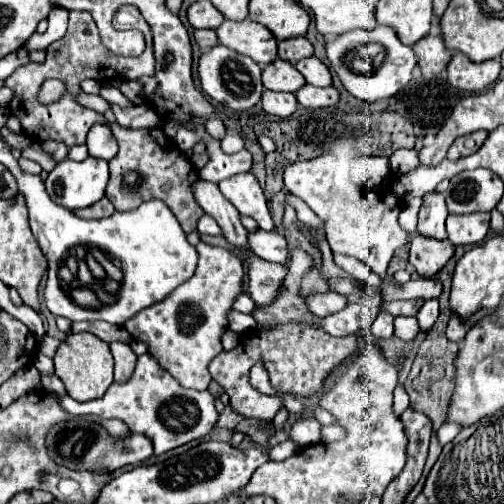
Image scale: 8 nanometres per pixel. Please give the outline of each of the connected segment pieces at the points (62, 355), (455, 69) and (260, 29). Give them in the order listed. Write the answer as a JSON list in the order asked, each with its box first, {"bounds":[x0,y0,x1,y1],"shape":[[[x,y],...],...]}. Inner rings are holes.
[{"bounds":[54,333,114,401],"shape":[[[70,333],[54,355],[54,367],[56,375],[64,381],[68,395],[76,401],[92,401],[96,397],[102,397],[112,385],[114,359],[110,347],[106,341],[98,339],[92,333]]]},{"bounds":[448,53,502,93],"shape":[[[454,53],[452,61],[448,63],[448,81],[452,87],[478,93],[496,83],[502,67],[498,61],[482,61],[482,63],[472,63],[464,53]]]},{"bounds":[216,19,278,67],"shape":[[[224,19],[224,23],[216,31],[222,45],[252,57],[260,67],[272,63],[278,57],[278,43],[274,35],[264,25],[254,23],[252,19]]]}]

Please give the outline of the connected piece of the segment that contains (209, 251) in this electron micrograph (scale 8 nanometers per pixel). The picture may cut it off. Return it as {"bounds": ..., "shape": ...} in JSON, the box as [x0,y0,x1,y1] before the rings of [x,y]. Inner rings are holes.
{"bounds":[124,243,242,391],"shape":[[[206,243],[196,245],[200,261],[190,281],[182,283],[168,299],[154,303],[124,323],[128,333],[148,345],[148,353],[166,369],[180,385],[204,391],[210,383],[208,363],[222,353],[222,331],[226,331],[226,313],[236,295],[242,293],[242,267],[236,255]]]}

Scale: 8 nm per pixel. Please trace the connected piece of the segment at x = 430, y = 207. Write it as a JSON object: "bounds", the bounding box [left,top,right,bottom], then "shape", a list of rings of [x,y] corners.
{"bounds":[418,193,448,241],"shape":[[[442,193],[424,195],[424,205],[418,213],[418,235],[444,241],[446,239],[446,229],[444,229],[446,217],[448,217],[448,209],[444,203],[444,195]]]}

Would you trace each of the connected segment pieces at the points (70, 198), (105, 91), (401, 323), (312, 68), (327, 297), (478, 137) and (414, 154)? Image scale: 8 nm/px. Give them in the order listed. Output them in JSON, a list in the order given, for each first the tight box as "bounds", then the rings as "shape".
[{"bounds":[46,157,110,209],"shape":[[[86,157],[84,161],[64,159],[46,179],[46,191],[52,201],[66,209],[80,209],[94,205],[104,197],[110,179],[108,161]]]},{"bounds":[100,85,134,107],"shape":[[[102,85],[100,95],[102,95],[106,101],[114,103],[114,105],[120,105],[120,107],[134,107],[134,103],[128,101],[128,97],[126,97],[120,89],[116,89],[116,87],[112,87],[112,85]]]},{"bounds":[394,317,420,341],"shape":[[[396,317],[394,319],[394,329],[396,329],[394,337],[402,339],[402,341],[412,341],[420,333],[416,317]]]},{"bounds":[296,57,332,87],"shape":[[[306,57],[296,63],[296,69],[304,75],[306,83],[316,87],[328,87],[332,83],[328,67],[318,57]]]},{"bounds":[308,291,348,317],"shape":[[[328,291],[324,295],[310,295],[308,297],[308,309],[316,315],[316,317],[328,317],[332,313],[342,311],[348,305],[348,299],[340,293]]]},{"bounds":[448,131,488,159],"shape":[[[476,131],[476,133],[470,133],[470,135],[464,135],[464,137],[458,137],[452,147],[448,149],[448,159],[460,159],[460,157],[466,157],[474,151],[478,151],[482,147],[482,143],[486,141],[488,133],[486,131]]]},{"bounds":[390,149,420,179],"shape":[[[396,149],[390,155],[390,179],[398,179],[402,175],[406,175],[408,171],[416,169],[420,165],[420,157],[416,149]]]}]

